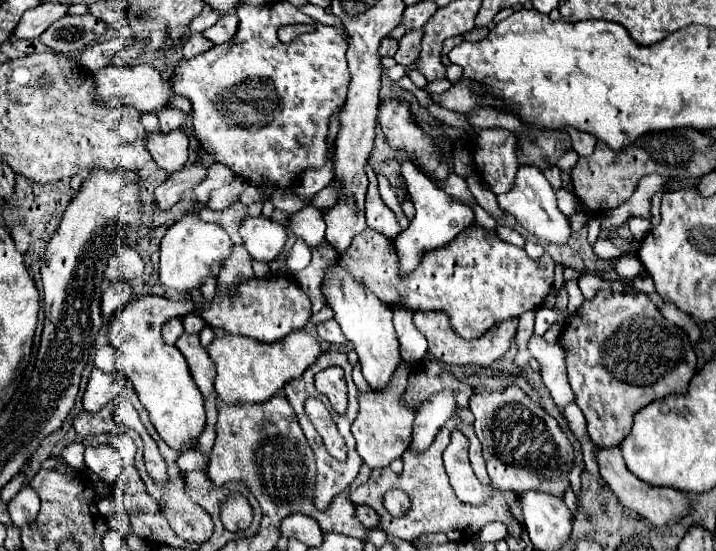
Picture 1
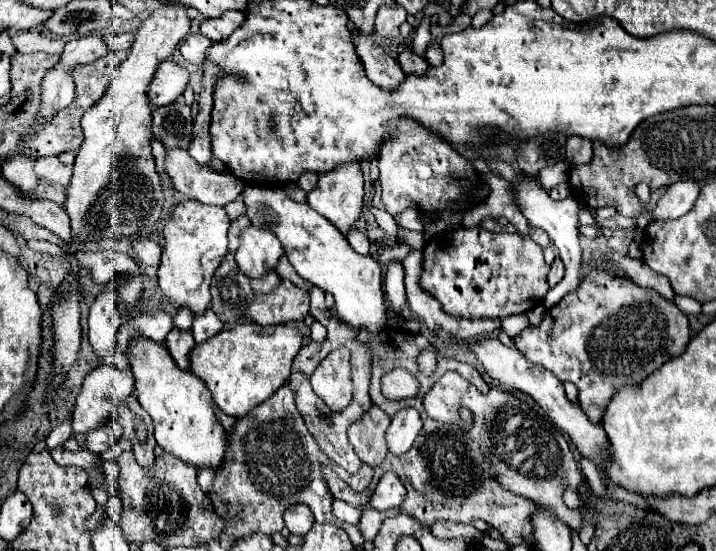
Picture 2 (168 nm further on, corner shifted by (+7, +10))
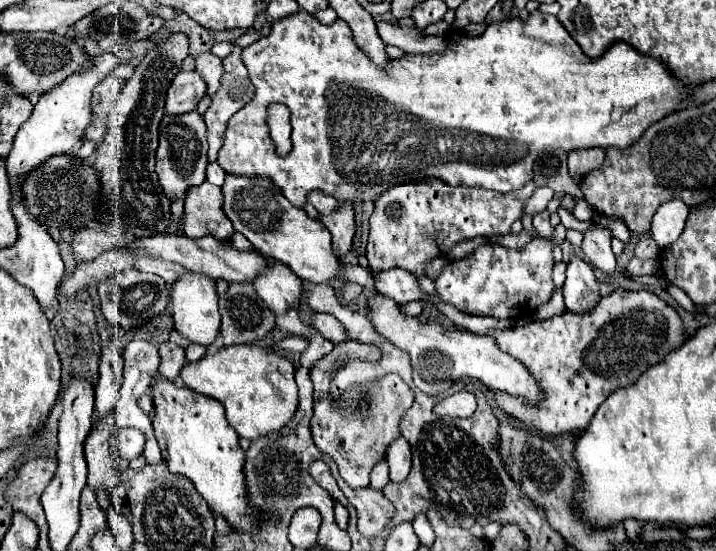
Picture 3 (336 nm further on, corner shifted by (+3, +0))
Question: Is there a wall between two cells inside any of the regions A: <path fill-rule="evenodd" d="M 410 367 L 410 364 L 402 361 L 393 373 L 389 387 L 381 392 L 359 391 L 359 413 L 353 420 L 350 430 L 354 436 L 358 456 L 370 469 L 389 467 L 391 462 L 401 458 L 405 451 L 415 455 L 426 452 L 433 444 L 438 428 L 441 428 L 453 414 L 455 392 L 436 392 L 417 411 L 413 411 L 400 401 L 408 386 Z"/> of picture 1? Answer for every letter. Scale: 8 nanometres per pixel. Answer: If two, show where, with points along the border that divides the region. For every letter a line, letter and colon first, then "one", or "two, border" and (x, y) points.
A: two, border (415, 411), (407, 445), (408, 450)

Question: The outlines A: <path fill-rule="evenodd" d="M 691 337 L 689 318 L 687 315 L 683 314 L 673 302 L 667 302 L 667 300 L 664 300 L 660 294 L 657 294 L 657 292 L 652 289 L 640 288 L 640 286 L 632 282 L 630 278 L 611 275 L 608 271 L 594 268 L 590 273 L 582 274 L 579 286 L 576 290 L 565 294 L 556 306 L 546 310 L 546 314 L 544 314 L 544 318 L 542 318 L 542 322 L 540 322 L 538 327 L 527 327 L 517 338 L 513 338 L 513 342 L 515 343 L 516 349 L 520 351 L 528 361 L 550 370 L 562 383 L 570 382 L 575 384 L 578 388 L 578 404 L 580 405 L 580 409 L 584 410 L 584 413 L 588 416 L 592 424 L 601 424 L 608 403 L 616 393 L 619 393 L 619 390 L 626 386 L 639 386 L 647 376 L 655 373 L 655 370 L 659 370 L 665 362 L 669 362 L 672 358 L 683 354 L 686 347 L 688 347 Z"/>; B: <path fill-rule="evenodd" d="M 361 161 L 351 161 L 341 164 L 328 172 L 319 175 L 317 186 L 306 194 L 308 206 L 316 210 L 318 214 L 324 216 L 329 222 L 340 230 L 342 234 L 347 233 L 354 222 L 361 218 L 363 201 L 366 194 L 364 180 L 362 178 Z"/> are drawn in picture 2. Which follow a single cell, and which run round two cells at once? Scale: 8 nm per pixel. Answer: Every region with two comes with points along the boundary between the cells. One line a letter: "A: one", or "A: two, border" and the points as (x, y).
A: one
B: one

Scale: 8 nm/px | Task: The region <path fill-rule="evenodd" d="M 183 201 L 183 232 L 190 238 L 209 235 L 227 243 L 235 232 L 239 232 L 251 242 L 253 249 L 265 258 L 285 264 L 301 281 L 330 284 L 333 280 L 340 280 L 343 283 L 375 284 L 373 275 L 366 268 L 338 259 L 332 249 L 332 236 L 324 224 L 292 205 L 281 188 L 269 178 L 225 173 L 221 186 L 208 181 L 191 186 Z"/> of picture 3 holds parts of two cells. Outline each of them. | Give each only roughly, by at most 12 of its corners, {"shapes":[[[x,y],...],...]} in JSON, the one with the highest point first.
{"shapes":[[[225,173],[223,212],[301,281],[375,284],[269,178]],[[205,181],[185,192],[184,235],[223,243],[235,228],[220,187]]]}

